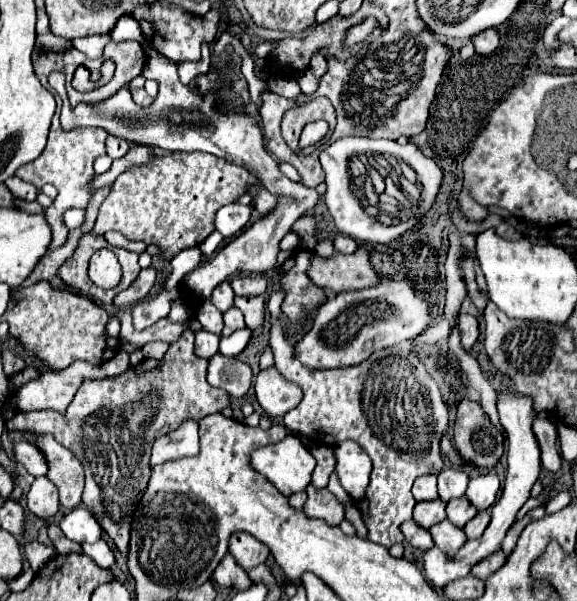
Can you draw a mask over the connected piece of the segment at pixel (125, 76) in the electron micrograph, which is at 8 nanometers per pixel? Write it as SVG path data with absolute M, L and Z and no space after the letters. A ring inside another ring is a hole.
M113 40L105 46L103 58L111 58L115 60L115 76L111 78L111 82L107 82L103 88L96 88L90 92L83 93L84 101L87 103L88 96L93 97L93 102L97 100L105 100L107 96L113 96L119 88L127 86L135 76L139 76L143 72L143 66L147 62L147 54L143 50L143 46L135 40L125 40L123 44L115 44Z

